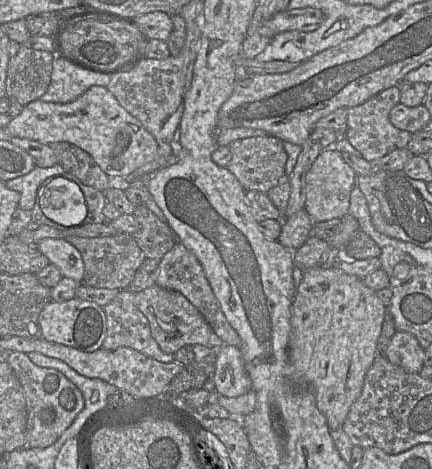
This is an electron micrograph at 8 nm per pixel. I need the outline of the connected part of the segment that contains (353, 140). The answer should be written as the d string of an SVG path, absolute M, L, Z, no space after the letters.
M399 86L381 91L361 105L348 108L347 129L344 137L361 154L361 157L374 163L395 149L406 148L412 134L394 127L389 119L392 108L400 103Z

